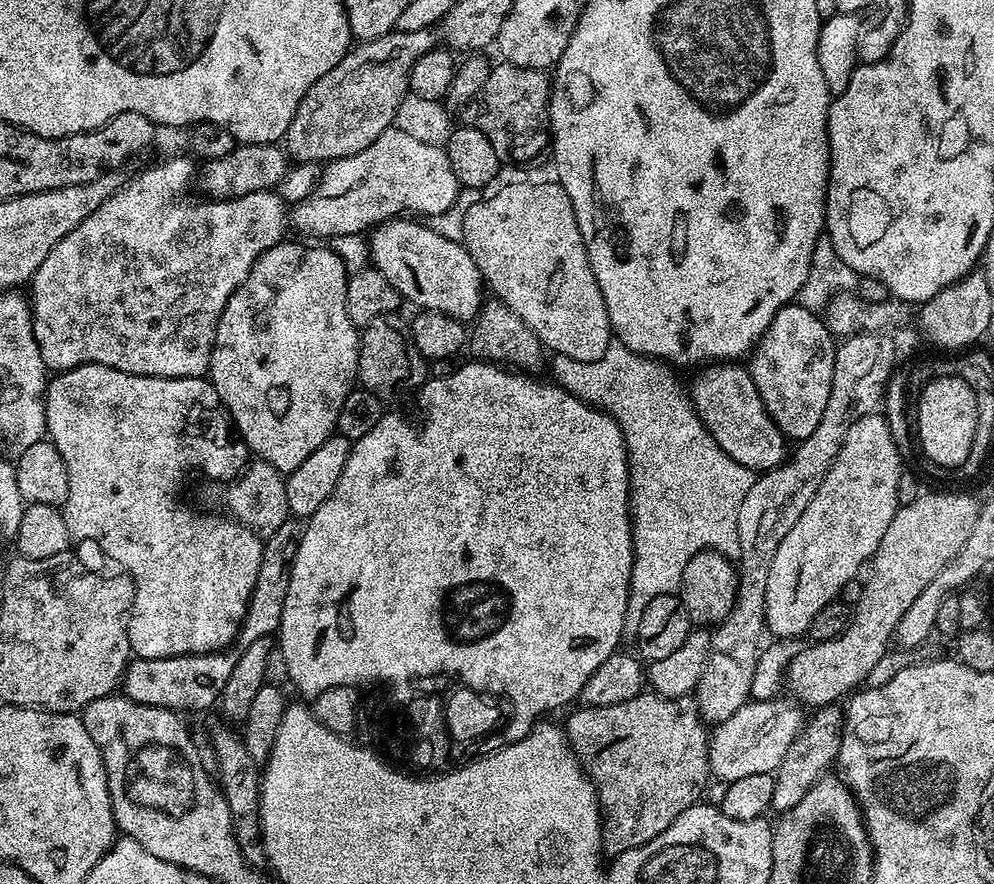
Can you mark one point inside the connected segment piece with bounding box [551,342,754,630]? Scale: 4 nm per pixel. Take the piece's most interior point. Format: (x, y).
(685, 491)

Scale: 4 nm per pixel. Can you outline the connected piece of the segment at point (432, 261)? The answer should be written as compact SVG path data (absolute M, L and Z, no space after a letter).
M393 218L377 224L371 229L368 251L371 263L398 290L405 301L417 304L417 309L425 312L441 312L461 322L475 321L486 299L484 277L480 275L474 258L470 258L467 248L458 240L451 240L438 234L435 228L416 218Z

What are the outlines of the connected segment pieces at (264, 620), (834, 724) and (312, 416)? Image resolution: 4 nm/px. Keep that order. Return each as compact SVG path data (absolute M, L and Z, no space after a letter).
M289 518L285 524L278 526L274 534L270 534L263 541L264 553L262 554L262 566L258 566L258 582L254 582L254 590L250 594L248 609L243 618L243 624L239 628L234 644L226 649L216 652L199 652L194 655L171 656L170 659L133 659L124 672L122 681L122 692L134 702L140 705L158 706L159 708L170 708L175 712L182 710L206 710L219 701L222 690L225 689L227 679L234 670L235 663L241 657L241 651L256 642L260 637L271 637L279 629L282 618L282 606L286 606L286 590L290 590L290 570L296 553L296 543L300 541L301 525L295 519Z
M820 706L807 717L800 733L790 744L786 756L775 770L774 798L771 811L776 814L789 812L802 800L806 790L814 786L836 764L836 755L840 749L840 733L844 730L844 713L836 706Z
M281 242L275 244L270 250L263 252L254 262L252 272L238 290L226 302L222 310L222 318L216 327L216 337L212 347L212 357L208 367L208 376L213 386L218 390L218 398L224 403L225 411L230 417L234 428L244 432L242 440L248 446L248 451L253 457L273 464L281 474L287 474L299 466L313 450L318 450L326 438L330 438L336 432L338 422L338 410L342 410L342 402L354 390L358 377L356 367L358 366L358 354L360 353L360 332L354 322L350 322L350 314L346 310L346 286L350 273L344 269L342 258L331 247L307 248L304 244L288 244Z

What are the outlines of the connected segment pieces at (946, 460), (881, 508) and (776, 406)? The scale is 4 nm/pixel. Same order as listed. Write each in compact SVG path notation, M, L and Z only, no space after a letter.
M934 376L919 389L914 432L920 435L920 448L928 460L940 468L959 469L970 454L974 430L978 426L977 389L958 376Z
M883 415L858 416L854 426L850 426L842 441L842 450L838 450L838 458L834 458L834 466L830 466L826 478L822 478L822 486L814 490L810 506L802 510L802 518L794 522L790 534L782 538L778 554L774 554L764 595L764 623L767 631L773 632L773 637L803 637L810 622L814 622L814 614L818 614L822 606L833 603L839 597L842 586L850 579L859 577L860 567L863 564L865 567L875 556L882 534L886 534L886 526L890 526L899 505L898 478L902 465L898 445Z
M793 302L784 305L784 307L778 310L778 314L774 314L770 326L764 331L764 337L757 342L754 351L747 357L746 367L749 374L754 378L754 386L758 386L758 394L762 398L770 418L780 427L780 431L784 433L789 441L799 442L810 438L810 434L814 434L814 430L818 427L818 421L822 418L822 410L826 410L826 402L830 398L830 382L834 378L834 358L836 357L837 347L837 341L834 339L832 332L827 329L823 319L817 313L802 307L799 302Z

